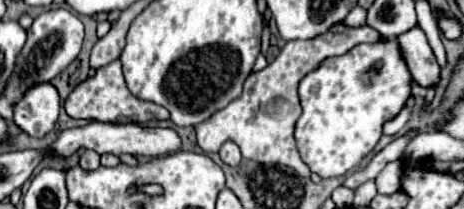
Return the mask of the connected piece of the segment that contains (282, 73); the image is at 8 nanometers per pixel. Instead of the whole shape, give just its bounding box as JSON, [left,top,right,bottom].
[198,24,380,178]

